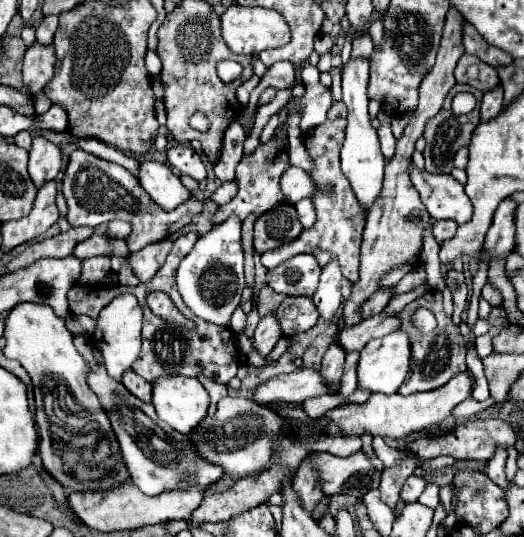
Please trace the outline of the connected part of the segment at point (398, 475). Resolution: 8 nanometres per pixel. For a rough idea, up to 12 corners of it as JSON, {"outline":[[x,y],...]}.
{"outline":[[413,458],[383,470],[381,500],[393,508],[405,480],[417,468]]}

